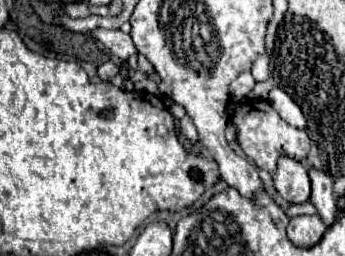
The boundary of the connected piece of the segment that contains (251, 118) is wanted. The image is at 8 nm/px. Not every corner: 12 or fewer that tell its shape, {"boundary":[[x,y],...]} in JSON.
{"boundary":[[268,101],[234,115],[238,143],[256,167],[274,173],[278,157],[306,161],[310,137]]}

